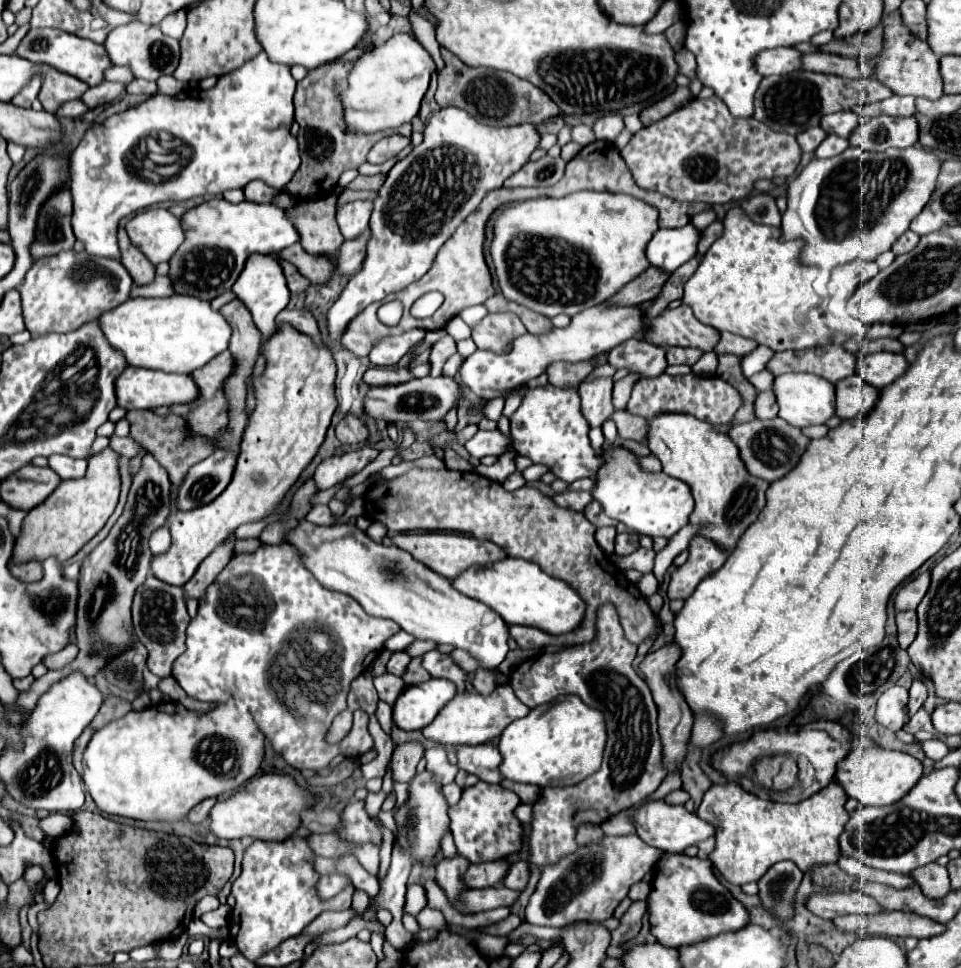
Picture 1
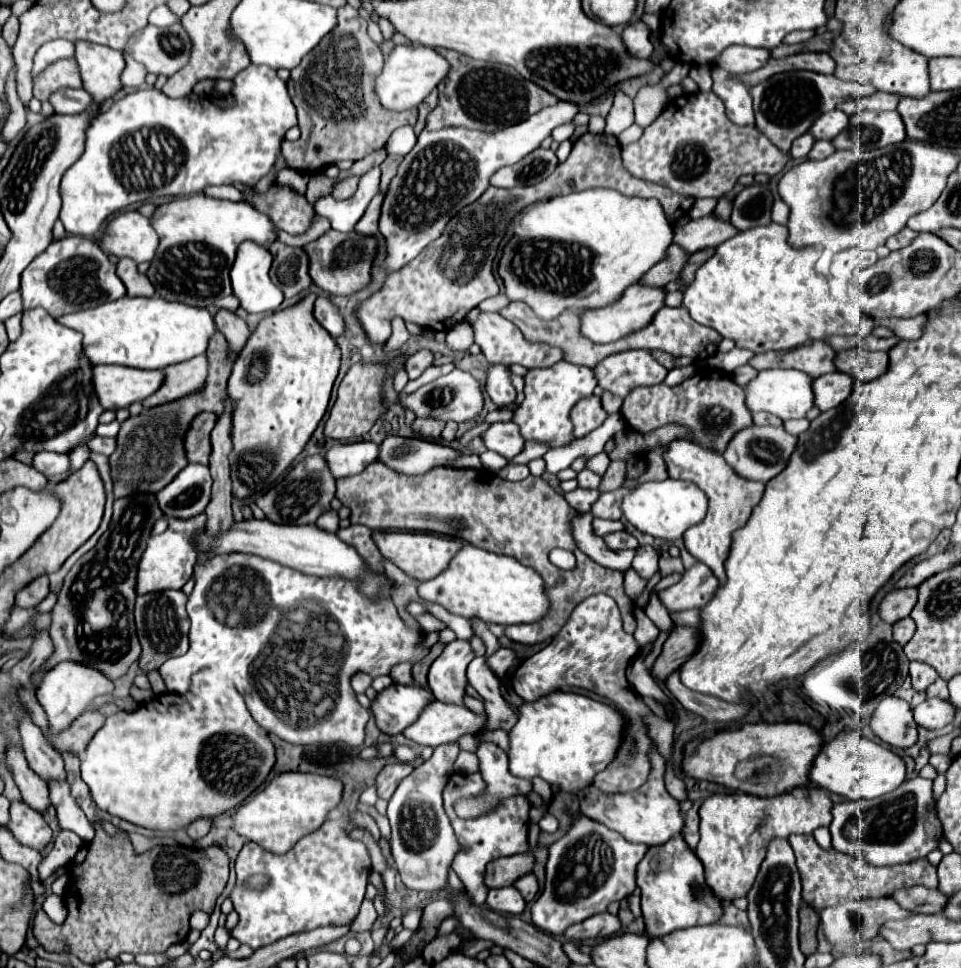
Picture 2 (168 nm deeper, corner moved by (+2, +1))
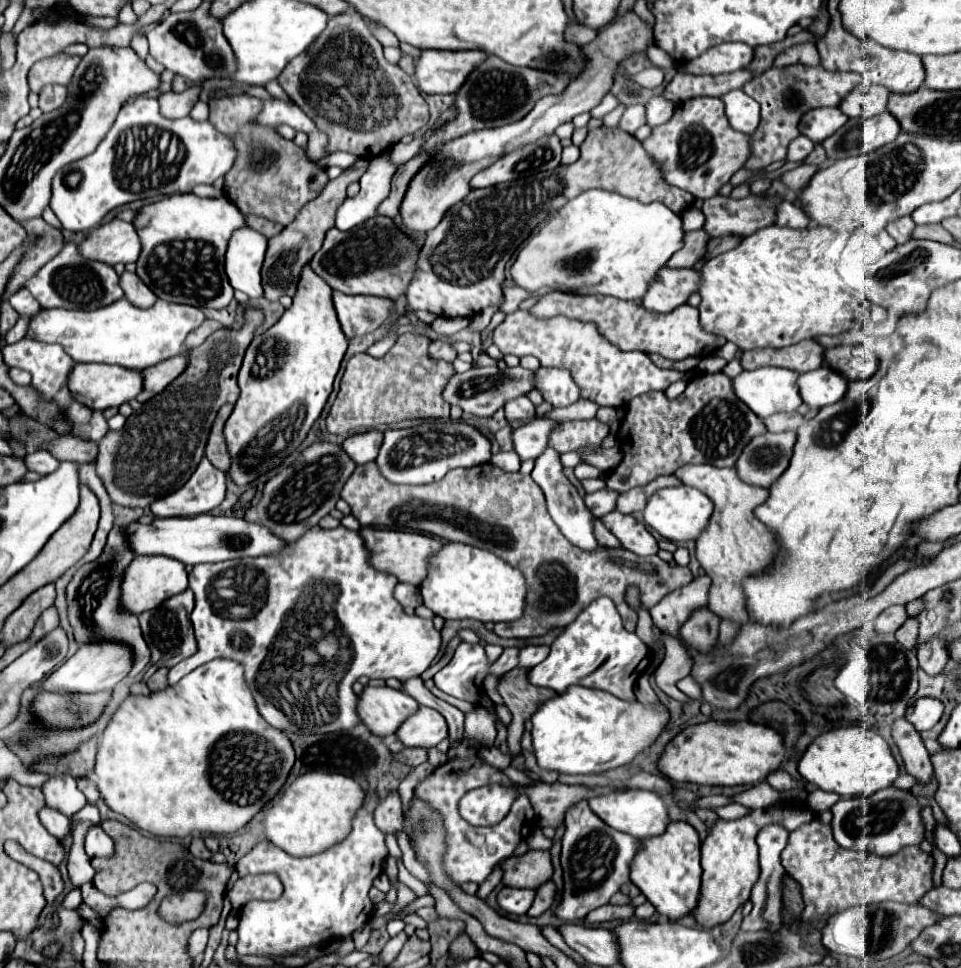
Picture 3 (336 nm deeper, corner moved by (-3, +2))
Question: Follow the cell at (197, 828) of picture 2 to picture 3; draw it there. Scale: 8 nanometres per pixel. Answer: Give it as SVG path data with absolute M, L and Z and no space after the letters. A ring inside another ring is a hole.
M200 836L192 838L192 844L190 844L190 852L192 852L194 856L198 856L198 858L204 858L204 860L208 860L208 858L210 858L210 850L204 846L204 840L202 840Z

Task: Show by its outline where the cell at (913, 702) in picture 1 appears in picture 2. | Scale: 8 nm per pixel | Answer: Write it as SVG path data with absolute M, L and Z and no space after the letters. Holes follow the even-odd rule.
M911 661L909 671L911 671L913 687L915 687L917 691L925 691L925 689L939 677L939 673L937 673L931 665L927 665L927 663L923 663L923 661Z

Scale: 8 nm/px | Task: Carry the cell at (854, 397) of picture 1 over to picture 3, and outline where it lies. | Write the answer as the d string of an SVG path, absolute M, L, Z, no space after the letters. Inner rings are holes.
M822 366L818 370L800 374L798 388L806 404L810 404L812 408L822 408L842 400L848 390L848 380L844 376L838 376L838 372L834 372L832 368Z

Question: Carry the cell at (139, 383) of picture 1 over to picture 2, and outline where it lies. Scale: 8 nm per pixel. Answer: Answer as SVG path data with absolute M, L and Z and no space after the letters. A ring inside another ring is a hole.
M95 365L93 387L103 409L129 407L135 401L143 401L159 389L163 381L161 371L141 371L121 365Z

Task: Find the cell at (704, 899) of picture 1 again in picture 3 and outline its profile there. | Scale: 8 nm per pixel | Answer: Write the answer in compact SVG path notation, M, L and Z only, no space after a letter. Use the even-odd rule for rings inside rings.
M672 822L662 836L642 840L634 864L630 866L632 882L654 904L656 912L672 922L690 916L698 906L700 876L700 838L698 832L686 822Z

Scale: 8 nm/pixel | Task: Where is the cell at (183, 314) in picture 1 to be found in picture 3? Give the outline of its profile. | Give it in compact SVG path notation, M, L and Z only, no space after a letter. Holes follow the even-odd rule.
M122 298L98 310L52 308L40 310L32 318L28 336L34 336L42 342L62 344L76 362L102 362L132 370L146 370L172 356L188 356L190 348L184 344L184 340L206 320L206 314L196 306L172 304L164 300L158 300L150 308L138 308Z

